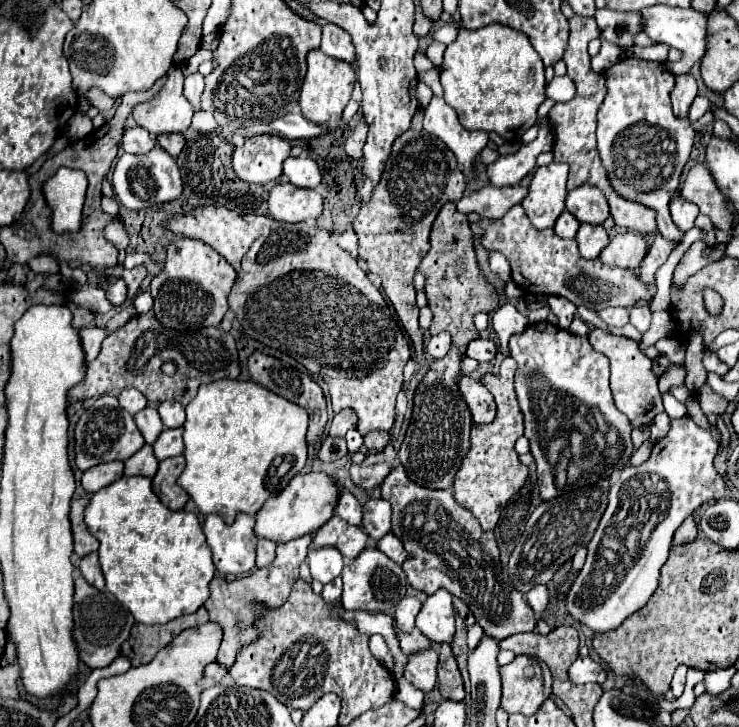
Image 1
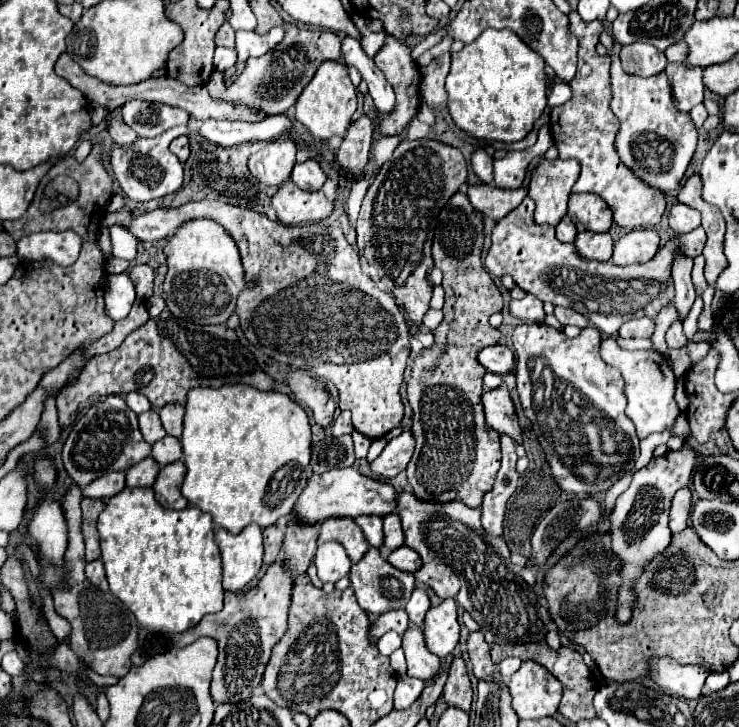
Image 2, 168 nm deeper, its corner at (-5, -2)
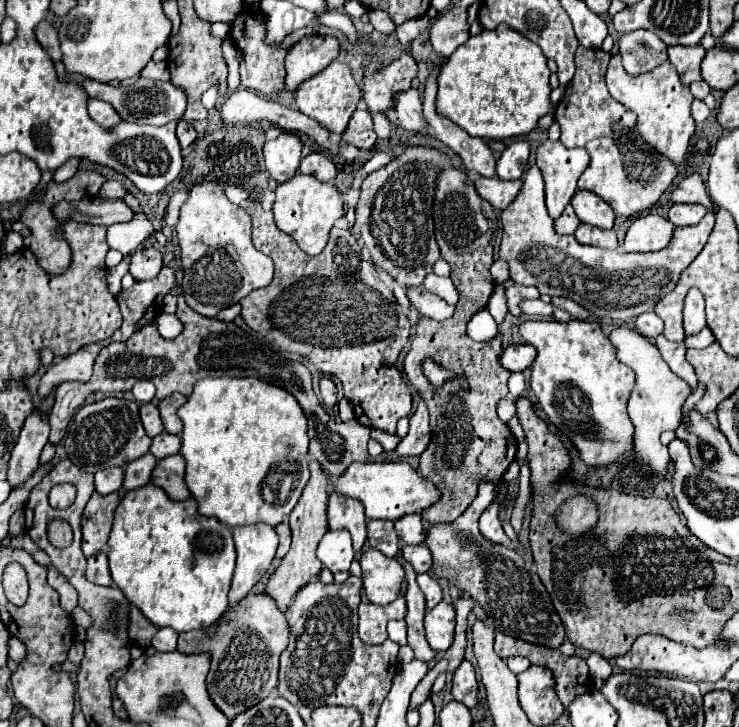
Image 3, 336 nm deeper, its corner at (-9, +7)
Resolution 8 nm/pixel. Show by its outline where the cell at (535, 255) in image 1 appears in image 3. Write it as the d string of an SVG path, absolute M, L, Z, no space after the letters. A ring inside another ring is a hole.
M536 166L528 168L524 174L524 186L516 200L502 212L502 240L500 240L500 250L498 258L506 260L510 264L510 278L516 284L524 286L536 286L540 294L548 296L564 296L580 306L584 306L590 316L598 320L614 320L614 322L628 322L636 318L642 312L654 310L656 302L664 298L672 288L676 288L676 282L680 278L680 272L698 256L698 252L704 248L708 234L714 228L714 214L708 212L698 224L694 226L684 226L684 228L674 228L672 240L666 248L658 252L646 252L646 254L628 254L620 250L602 250L596 246L584 246L576 242L574 236L560 236L554 230L554 220L546 212L544 204L544 182L542 174Z

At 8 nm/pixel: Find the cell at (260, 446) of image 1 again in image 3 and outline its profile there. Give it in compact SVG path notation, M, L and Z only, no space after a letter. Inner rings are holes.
M204 378L178 410L184 422L182 456L186 458L186 486L198 502L202 516L216 516L228 526L266 522L280 524L296 506L308 474L308 424L300 404L284 388L258 378Z

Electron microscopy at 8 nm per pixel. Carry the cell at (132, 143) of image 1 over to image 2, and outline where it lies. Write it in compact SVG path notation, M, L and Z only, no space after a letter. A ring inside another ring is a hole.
M112 119L110 123L108 123L108 133L110 133L110 137L114 139L114 143L120 143L120 145L128 145L128 143L132 143L132 141L136 141L136 133L124 123L124 121L120 121L120 119Z

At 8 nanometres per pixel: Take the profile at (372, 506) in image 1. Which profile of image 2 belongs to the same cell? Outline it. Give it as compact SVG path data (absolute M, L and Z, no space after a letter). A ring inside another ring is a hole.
M386 515L384 517L384 547L394 551L404 545L404 531L400 525L398 515Z

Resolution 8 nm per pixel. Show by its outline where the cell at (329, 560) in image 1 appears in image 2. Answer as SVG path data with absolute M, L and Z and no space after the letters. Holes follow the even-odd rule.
M328 541L318 547L314 565L318 567L318 577L322 583L336 583L350 573L352 561L348 559L344 547L338 541Z

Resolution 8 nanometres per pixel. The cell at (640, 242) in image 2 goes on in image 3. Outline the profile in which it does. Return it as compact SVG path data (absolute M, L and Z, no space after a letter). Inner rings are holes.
M640 216L632 222L624 238L624 252L656 252L668 246L672 238L672 224L662 216Z

